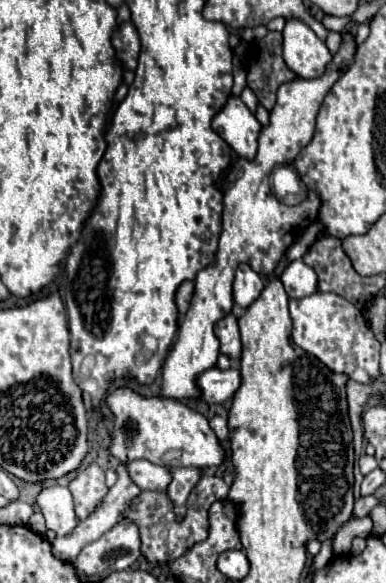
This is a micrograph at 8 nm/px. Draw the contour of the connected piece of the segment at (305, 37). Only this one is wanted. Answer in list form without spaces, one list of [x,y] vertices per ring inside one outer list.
[[[291,19],[283,29],[283,59],[297,77],[317,79],[317,75],[327,71],[333,55],[309,25],[299,19]]]

